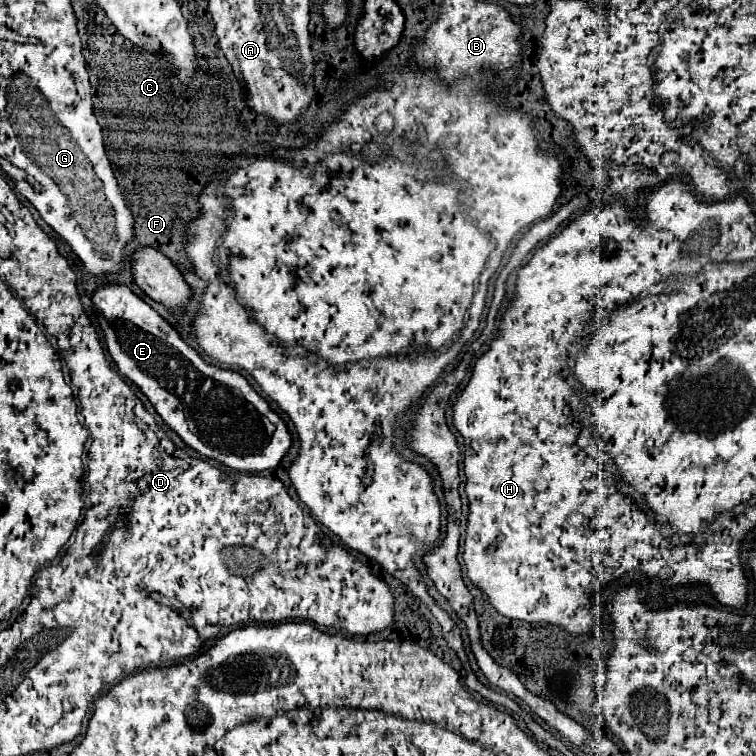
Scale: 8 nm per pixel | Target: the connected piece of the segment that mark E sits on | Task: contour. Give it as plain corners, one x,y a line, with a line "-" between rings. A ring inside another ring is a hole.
125,284
97,286
91,302
97,314
97,324
103,330
107,350
115,360
119,372
141,388
147,400
155,406
157,414
185,440
187,446
191,446
201,456
225,464
231,470
261,472
277,468
277,464
291,446
291,434
287,432
285,422
251,388
245,376
205,362
191,346
181,340
177,330
165,318
161,318
143,298
139,298

